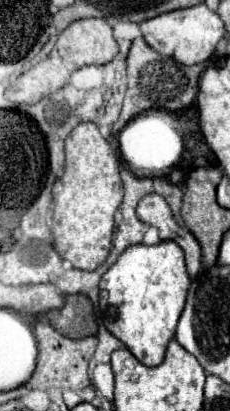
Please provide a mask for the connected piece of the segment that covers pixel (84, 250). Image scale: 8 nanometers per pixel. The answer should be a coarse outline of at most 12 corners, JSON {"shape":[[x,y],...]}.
{"shape":[[94,122],[66,138],[54,248],[74,268],[108,256],[120,160]]}

